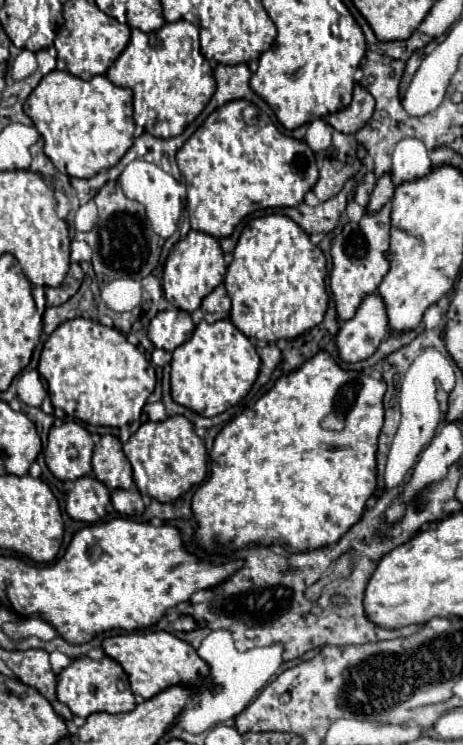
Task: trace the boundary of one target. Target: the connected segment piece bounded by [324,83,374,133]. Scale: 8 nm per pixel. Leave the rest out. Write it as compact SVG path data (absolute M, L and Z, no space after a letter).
M360 83L354 85L352 103L336 113L328 113L324 119L340 133L356 133L360 125L366 125L374 113L374 97Z

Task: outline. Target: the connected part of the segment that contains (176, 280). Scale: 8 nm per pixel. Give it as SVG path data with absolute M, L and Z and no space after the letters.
M190 231L184 239L180 239L166 263L164 263L164 271L162 271L162 289L166 299L178 307L184 309L188 313L192 313L194 309L200 307L202 299L222 283L226 273L226 265L224 265L224 253L220 249L220 241L208 233L202 231Z

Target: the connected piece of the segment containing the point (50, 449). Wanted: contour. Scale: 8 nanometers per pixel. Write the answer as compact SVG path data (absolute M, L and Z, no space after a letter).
M76 421L52 427L44 451L46 465L60 481L76 481L92 473L92 437Z

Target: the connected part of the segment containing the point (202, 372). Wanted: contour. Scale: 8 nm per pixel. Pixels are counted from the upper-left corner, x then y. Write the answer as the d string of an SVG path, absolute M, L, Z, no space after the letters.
M230 319L216 323L200 321L192 337L172 351L172 399L204 417L214 417L234 407L254 385L260 357L250 339Z

